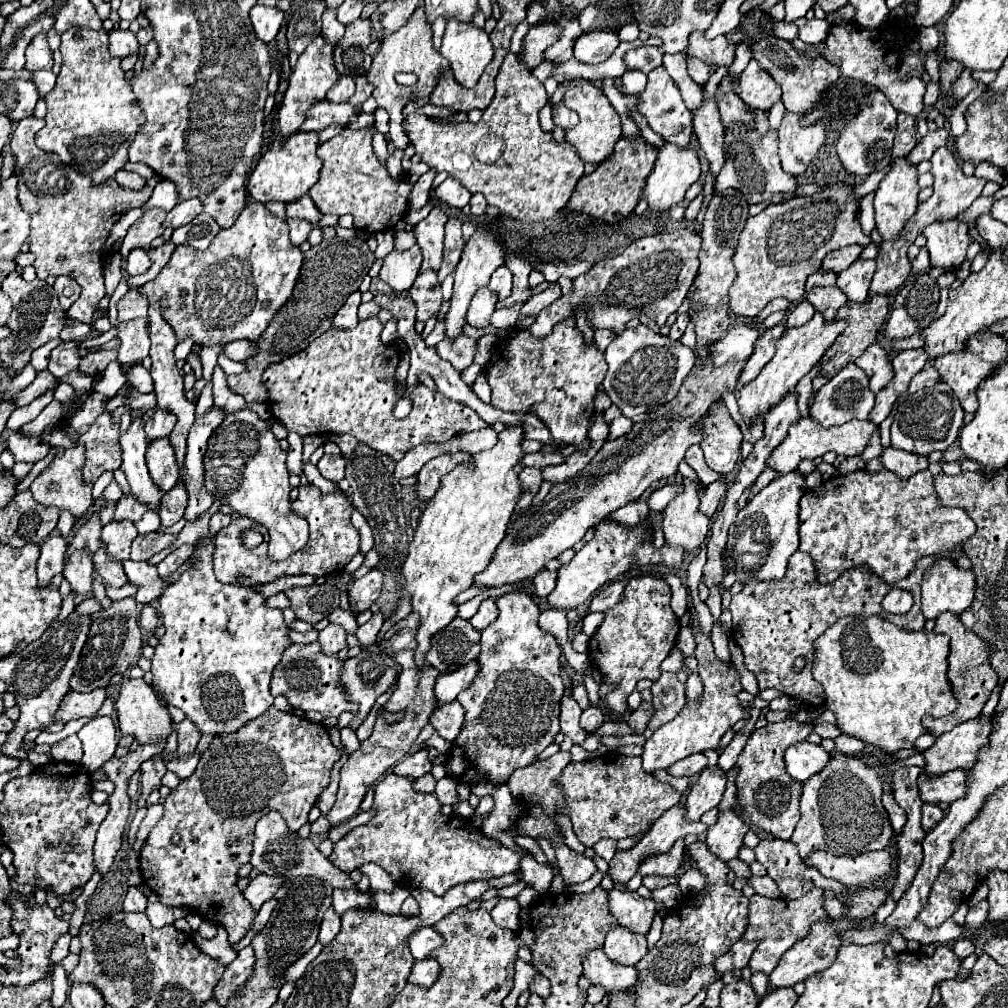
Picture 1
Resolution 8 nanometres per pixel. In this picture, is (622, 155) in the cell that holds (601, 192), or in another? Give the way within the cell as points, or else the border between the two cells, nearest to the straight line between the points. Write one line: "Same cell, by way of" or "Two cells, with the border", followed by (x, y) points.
Same cell, by way of (611, 173)

